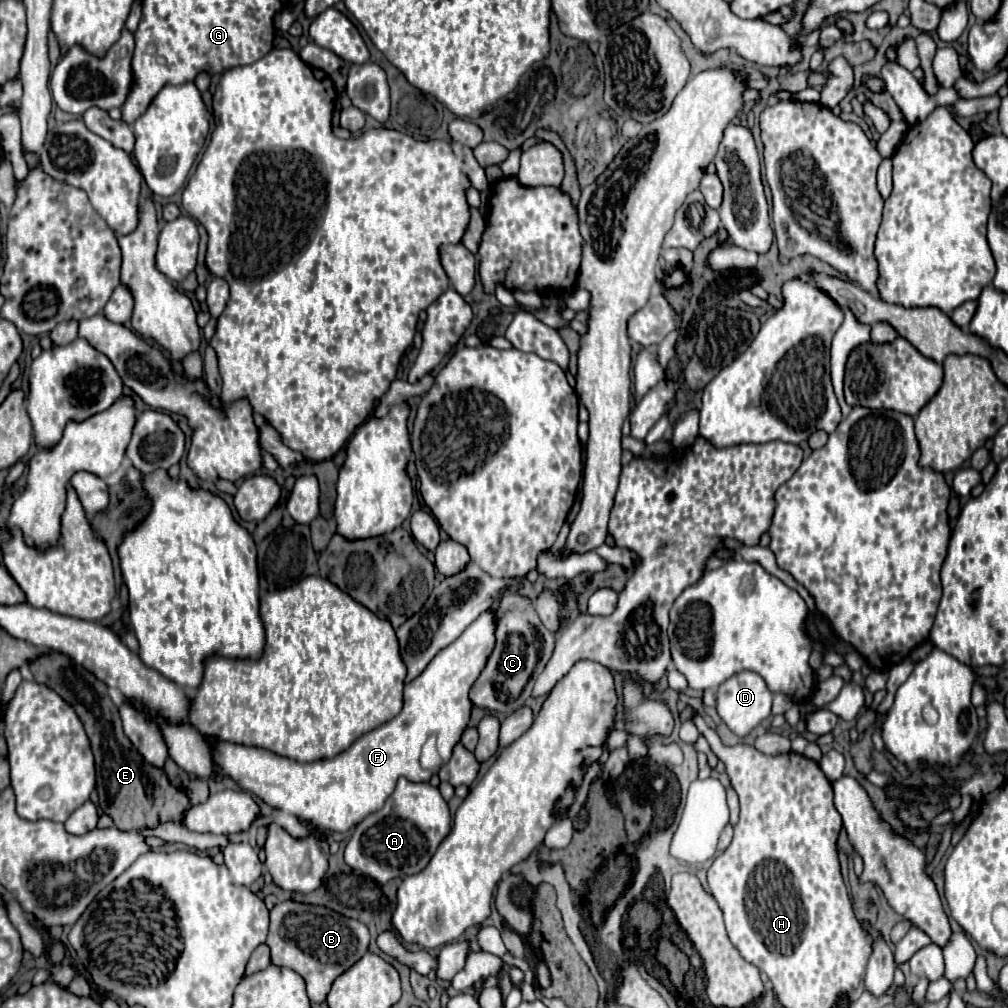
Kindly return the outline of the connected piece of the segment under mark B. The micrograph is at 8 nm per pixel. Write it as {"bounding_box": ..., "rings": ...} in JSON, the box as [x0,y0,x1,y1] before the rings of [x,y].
{"bounding_box":[268,900,370,1002],"rings":[[[294,900],[278,902],[270,910],[270,930],[268,930],[268,948],[272,964],[290,968],[298,972],[306,982],[306,992],[310,1002],[324,1002],[326,994],[336,976],[348,970],[358,962],[368,950],[370,934],[364,924],[358,920],[340,916],[324,906],[300,904]]]}

